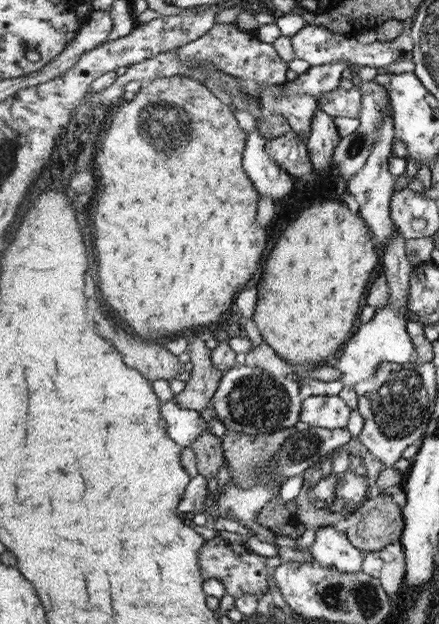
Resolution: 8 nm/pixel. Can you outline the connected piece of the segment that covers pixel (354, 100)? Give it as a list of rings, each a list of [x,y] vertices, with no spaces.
[[[336,87],[318,97],[317,108],[322,108],[332,117],[357,118],[362,111],[362,93],[357,87],[351,89]]]

